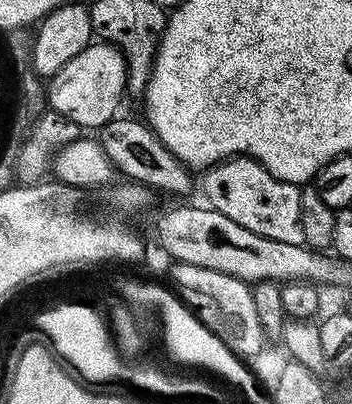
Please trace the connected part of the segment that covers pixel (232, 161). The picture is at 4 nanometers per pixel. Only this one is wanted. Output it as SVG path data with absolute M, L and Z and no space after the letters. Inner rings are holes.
M237 155L216 163L209 167L202 177L204 177L204 192L207 198L205 201L211 209L229 217L236 224L241 224L242 228L247 228L250 232L266 236L267 239L278 240L279 243L284 244L303 245L305 236L302 231L301 208L299 207L301 187L297 183L278 180L257 161L244 155Z

